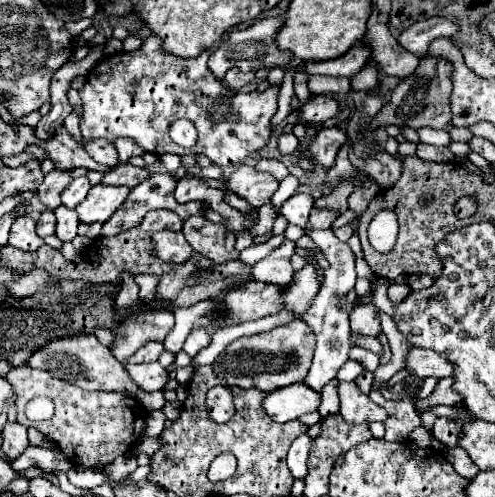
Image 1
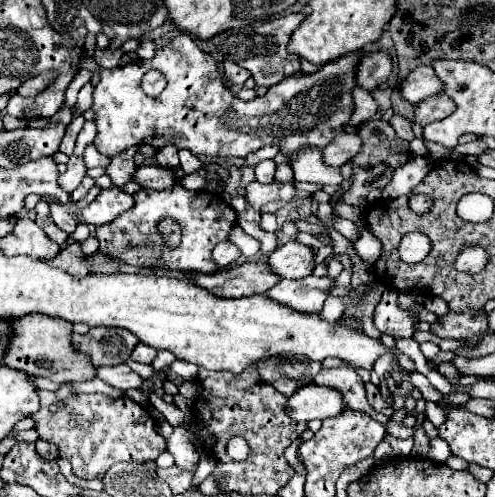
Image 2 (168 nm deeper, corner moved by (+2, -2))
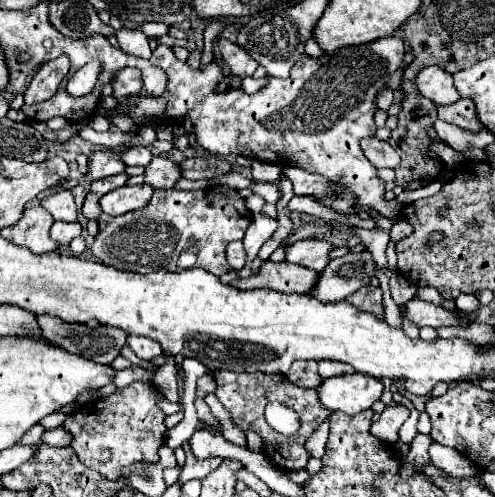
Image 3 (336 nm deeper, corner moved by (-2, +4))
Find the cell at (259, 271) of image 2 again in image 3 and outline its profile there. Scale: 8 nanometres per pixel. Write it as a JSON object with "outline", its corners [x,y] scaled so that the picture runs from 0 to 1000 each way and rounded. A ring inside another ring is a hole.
{"outline":[[[535,523],[519,551],[499,559],[475,559],[467,571],[483,584],[515,584],[515,579],[547,579],[576,592],[620,592],[640,567],[644,547],[584,531],[584,527],[547,527]]]}

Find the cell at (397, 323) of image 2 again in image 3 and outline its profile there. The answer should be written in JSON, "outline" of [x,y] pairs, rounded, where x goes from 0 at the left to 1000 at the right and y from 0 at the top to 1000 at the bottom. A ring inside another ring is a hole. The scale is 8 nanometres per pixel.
{"outline":[[[830,600],[818,616],[814,616],[814,632],[826,648],[834,648],[842,660],[855,660],[855,656],[875,656],[875,660],[887,660],[887,656],[911,656],[911,652],[923,652],[915,628],[891,620],[891,616],[879,616],[879,612],[867,612],[867,608],[855,608],[846,600]]]}

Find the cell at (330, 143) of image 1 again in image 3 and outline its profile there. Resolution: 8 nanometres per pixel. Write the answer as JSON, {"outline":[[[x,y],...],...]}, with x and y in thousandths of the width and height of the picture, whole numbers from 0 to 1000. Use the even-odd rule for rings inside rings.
{"outline":[[[733,278],[729,302],[737,318],[762,338],[798,338],[810,326],[806,310],[782,286],[770,286],[762,278]]]}

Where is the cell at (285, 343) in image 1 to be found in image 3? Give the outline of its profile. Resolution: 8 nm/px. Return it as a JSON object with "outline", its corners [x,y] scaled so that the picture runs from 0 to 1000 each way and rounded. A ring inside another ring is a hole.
{"outline":[[[628,728],[628,744],[600,744],[588,740],[580,748],[580,765],[596,777],[612,777],[612,781],[640,781],[648,773],[648,757],[640,753],[640,728]]]}

